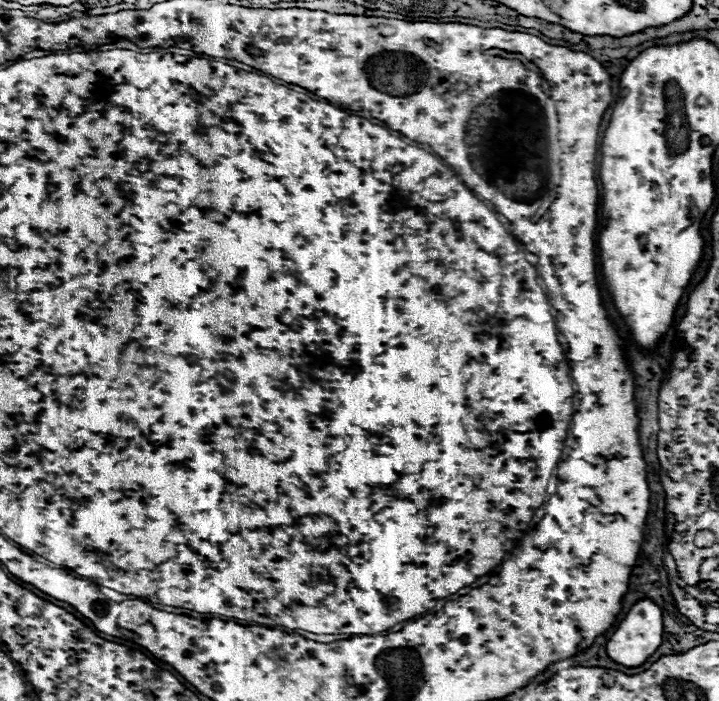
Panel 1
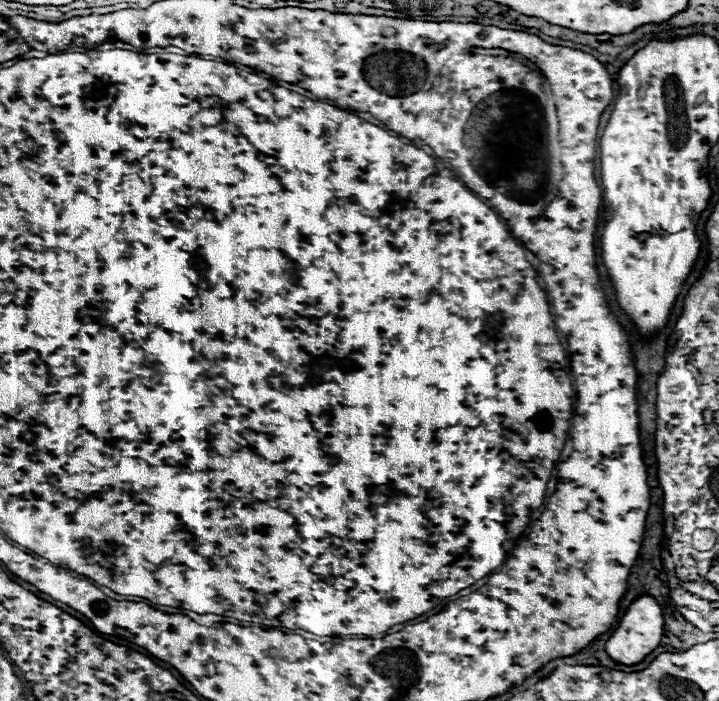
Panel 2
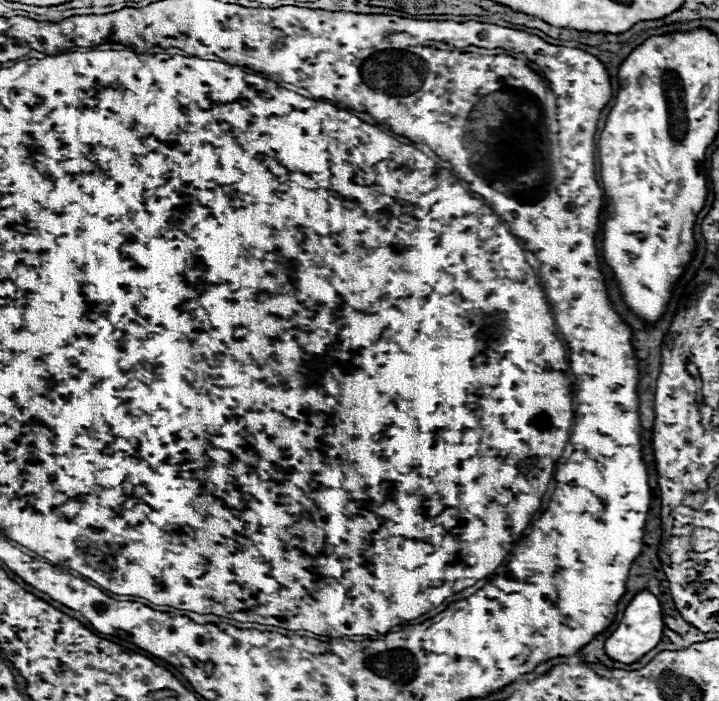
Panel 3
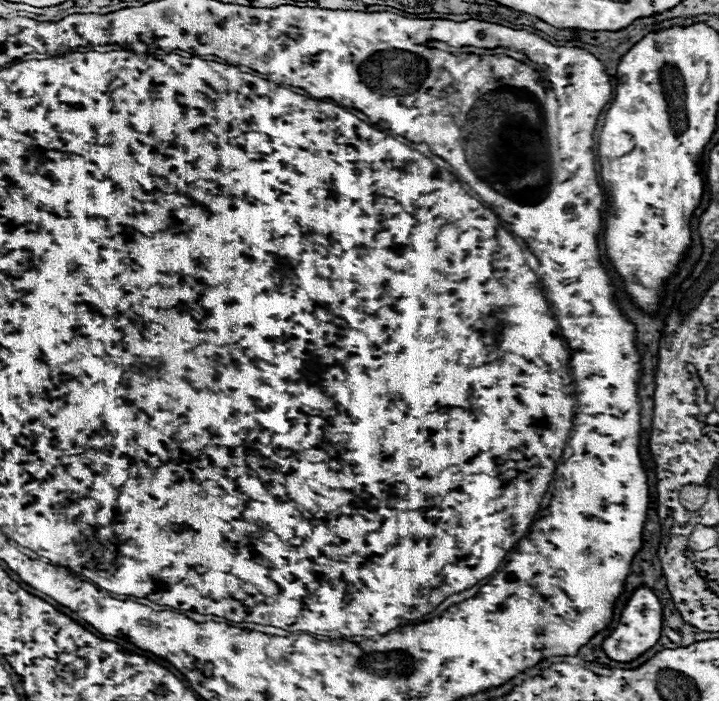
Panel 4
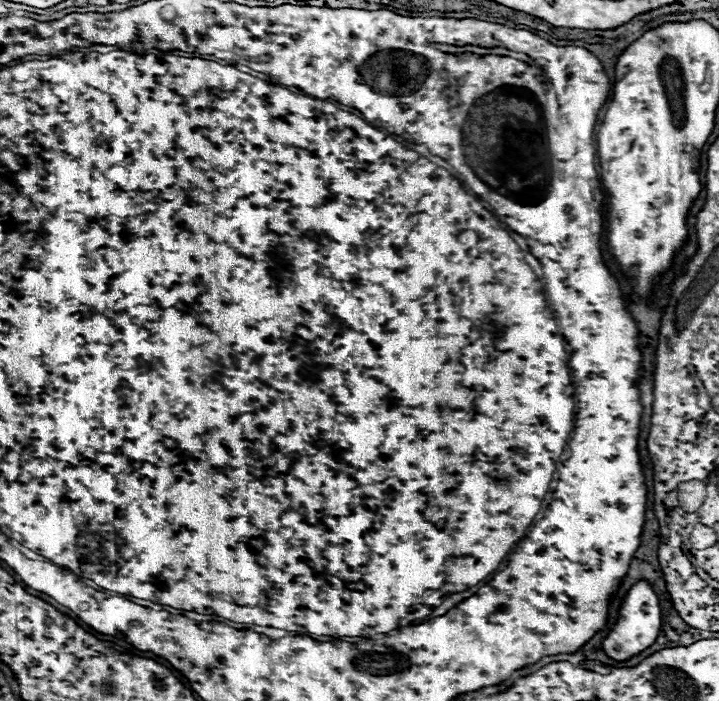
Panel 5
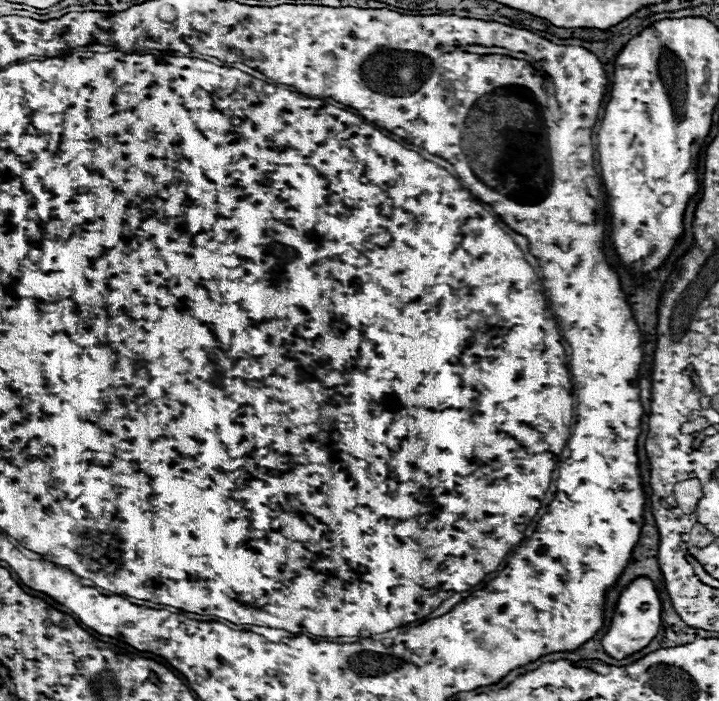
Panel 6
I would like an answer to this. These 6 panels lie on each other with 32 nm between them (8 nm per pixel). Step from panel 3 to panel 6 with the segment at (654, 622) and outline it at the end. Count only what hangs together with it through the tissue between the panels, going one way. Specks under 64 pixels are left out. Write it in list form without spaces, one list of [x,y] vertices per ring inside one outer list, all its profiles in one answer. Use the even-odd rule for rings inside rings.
[[[648,578],[634,580],[628,588],[622,590],[622,594],[618,598],[610,630],[602,638],[604,652],[608,656],[616,658],[616,660],[622,660],[622,658],[634,654],[636,650],[646,648],[654,640],[654,636],[658,634],[658,630],[660,630],[660,624],[662,624],[660,612],[662,612],[660,610],[660,598],[658,598],[658,594],[654,590],[654,584]]]

